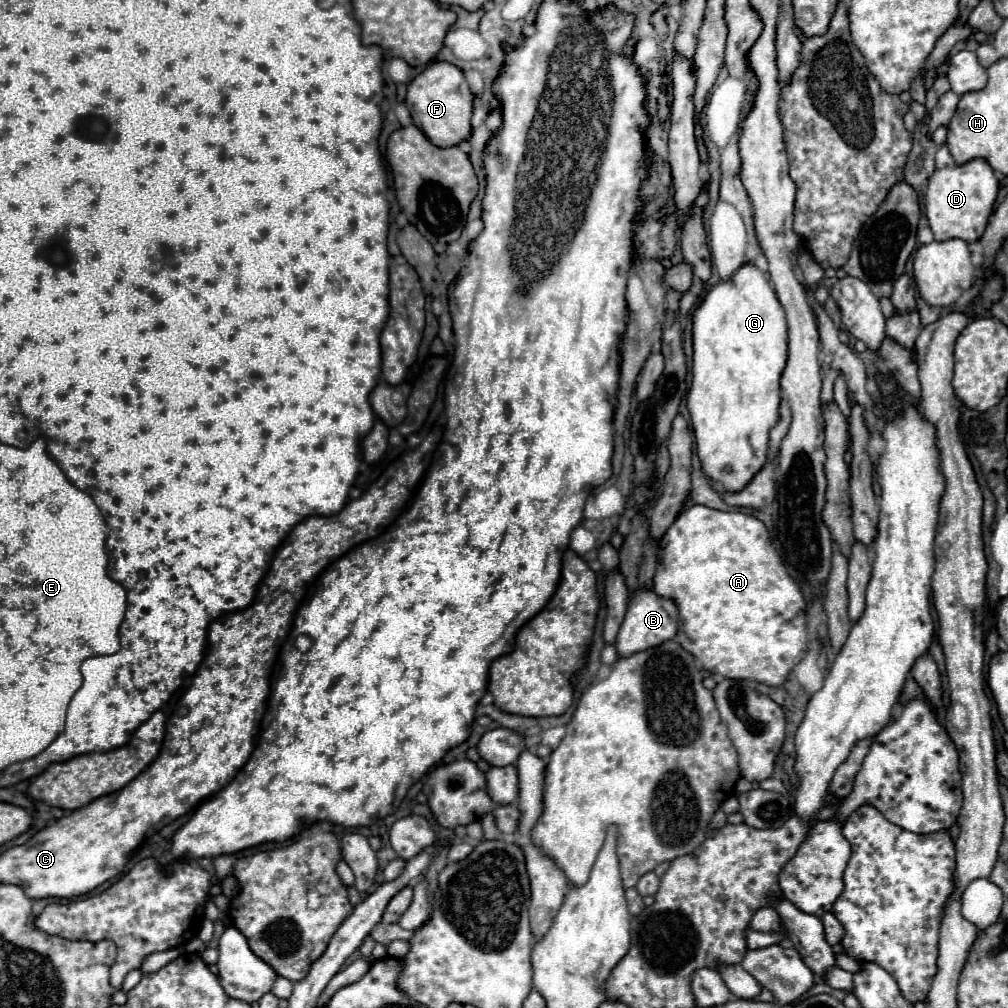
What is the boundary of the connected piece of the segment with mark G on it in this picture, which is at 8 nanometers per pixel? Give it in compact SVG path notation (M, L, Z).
M742 264L728 280L714 284L692 314L692 388L686 404L692 418L704 474L726 492L738 492L766 464L768 432L780 420L780 374L786 364L786 320L768 278L754 264Z

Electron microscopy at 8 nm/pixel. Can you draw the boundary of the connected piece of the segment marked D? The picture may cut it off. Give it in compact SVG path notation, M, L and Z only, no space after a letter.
M970 160L960 166L936 168L926 190L926 218L934 232L934 240L980 240L988 224L988 216L992 214L998 188L998 178L986 160Z

